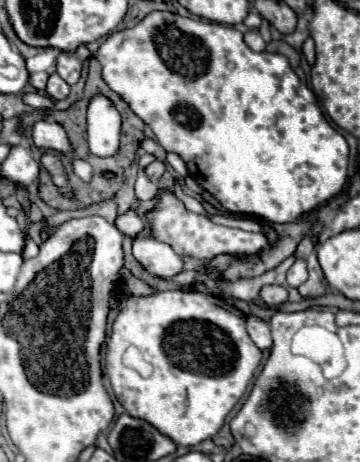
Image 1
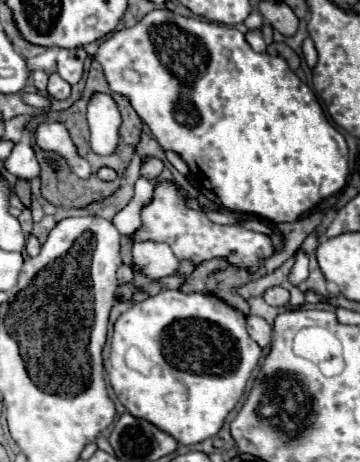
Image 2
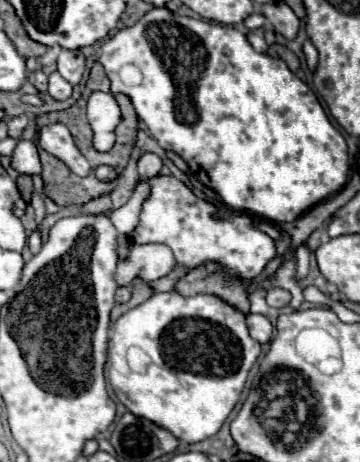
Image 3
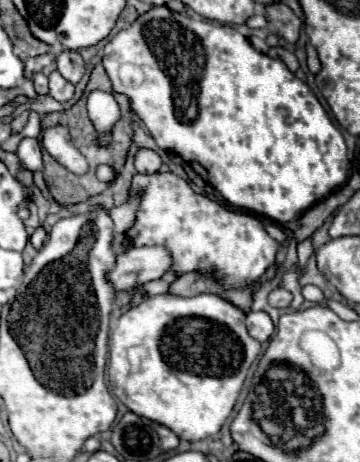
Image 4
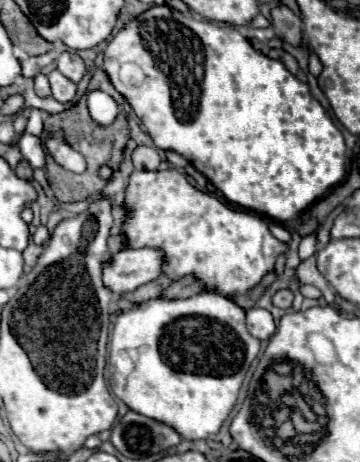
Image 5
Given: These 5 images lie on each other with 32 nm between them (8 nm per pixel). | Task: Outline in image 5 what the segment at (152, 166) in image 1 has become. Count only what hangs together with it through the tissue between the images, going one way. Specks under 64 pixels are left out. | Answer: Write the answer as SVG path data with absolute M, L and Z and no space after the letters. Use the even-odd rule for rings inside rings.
M138 146L132 152L132 162L136 170L156 170L160 164L160 156L156 152L156 148L150 146Z

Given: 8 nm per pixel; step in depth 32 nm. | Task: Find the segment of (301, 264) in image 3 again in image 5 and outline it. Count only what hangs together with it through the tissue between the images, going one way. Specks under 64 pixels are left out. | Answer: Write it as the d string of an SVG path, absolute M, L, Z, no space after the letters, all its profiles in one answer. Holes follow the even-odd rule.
M312 232L312 234L308 234L308 236L302 238L298 254L300 254L302 260L306 260L306 258L314 256L316 252L318 252L318 236L316 236L316 232Z

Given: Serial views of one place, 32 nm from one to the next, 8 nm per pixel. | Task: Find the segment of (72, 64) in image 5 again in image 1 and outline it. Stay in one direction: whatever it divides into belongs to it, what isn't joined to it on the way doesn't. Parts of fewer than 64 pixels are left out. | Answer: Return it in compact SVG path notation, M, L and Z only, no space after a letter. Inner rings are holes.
M80 46L74 52L60 52L58 54L58 74L68 80L68 84L76 84L80 80L82 74L82 64L86 58L90 58L92 54L88 52L86 46Z

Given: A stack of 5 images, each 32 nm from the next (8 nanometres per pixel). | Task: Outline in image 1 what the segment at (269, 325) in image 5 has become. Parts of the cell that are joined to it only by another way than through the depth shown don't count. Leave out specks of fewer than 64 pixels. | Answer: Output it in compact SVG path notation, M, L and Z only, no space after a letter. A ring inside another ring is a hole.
M248 316L248 334L250 338L256 342L256 346L260 350L266 350L272 346L272 332L270 326L258 318L258 316Z

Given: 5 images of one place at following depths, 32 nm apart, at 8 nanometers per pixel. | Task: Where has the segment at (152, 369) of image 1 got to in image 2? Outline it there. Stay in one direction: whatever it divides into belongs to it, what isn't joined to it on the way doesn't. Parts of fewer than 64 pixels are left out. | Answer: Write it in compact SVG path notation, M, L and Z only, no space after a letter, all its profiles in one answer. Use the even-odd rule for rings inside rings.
M164 290L134 304L114 322L112 338L108 342L106 370L114 394L132 416L156 424L178 442L190 446L214 436L222 428L226 416L238 404L260 356L262 348L248 336L246 316L242 312L214 294Z

